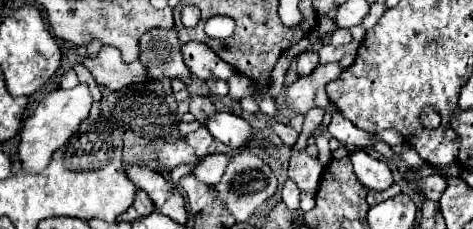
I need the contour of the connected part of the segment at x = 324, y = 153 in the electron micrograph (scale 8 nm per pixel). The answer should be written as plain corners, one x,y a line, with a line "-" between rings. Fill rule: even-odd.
322,134
317,135
315,137
316,139
316,145
320,145
320,152
321,153
321,163
324,167
329,164
329,162
332,160
331,151
329,147
329,140
323,136

